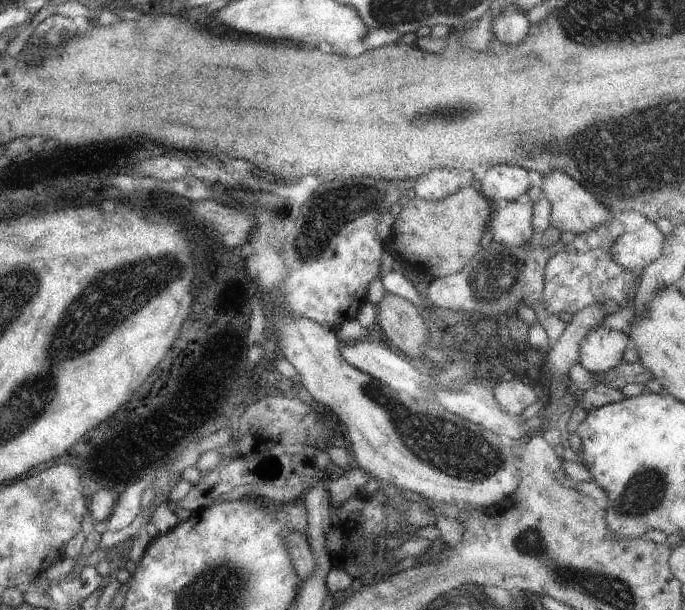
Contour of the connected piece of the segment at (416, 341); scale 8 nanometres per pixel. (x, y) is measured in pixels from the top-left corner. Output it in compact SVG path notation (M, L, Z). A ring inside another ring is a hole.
M386 291L375 305L375 313L374 327L380 327L383 330L388 346L411 360L417 360L423 354L421 348L423 348L423 344L426 344L428 334L424 313L405 298Z

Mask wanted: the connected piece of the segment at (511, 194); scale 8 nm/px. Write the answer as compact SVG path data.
M501 163L486 168L479 190L494 205L515 201L531 188L529 169Z

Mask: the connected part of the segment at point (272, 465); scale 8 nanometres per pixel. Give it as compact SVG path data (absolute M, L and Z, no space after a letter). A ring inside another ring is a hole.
M277 446L260 450L257 454L249 454L249 456L237 457L232 455L227 459L220 459L214 468L200 474L197 484L193 485L193 488L181 500L171 502L173 504L173 513L179 508L195 511L210 506L213 500L217 499L221 494L231 492L233 488L243 486L243 484L259 485L259 482L277 486Z

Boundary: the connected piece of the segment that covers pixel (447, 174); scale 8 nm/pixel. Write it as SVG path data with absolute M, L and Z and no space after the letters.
M436 168L415 178L414 196L426 201L441 200L463 187L455 169Z

